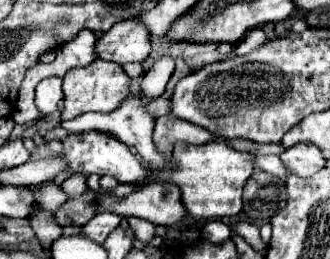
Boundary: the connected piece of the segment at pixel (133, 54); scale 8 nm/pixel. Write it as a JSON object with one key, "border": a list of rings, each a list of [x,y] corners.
{"border":[[[139,18],[117,22],[117,26],[99,36],[95,48],[103,60],[117,64],[143,62],[151,54],[151,34]]]}

